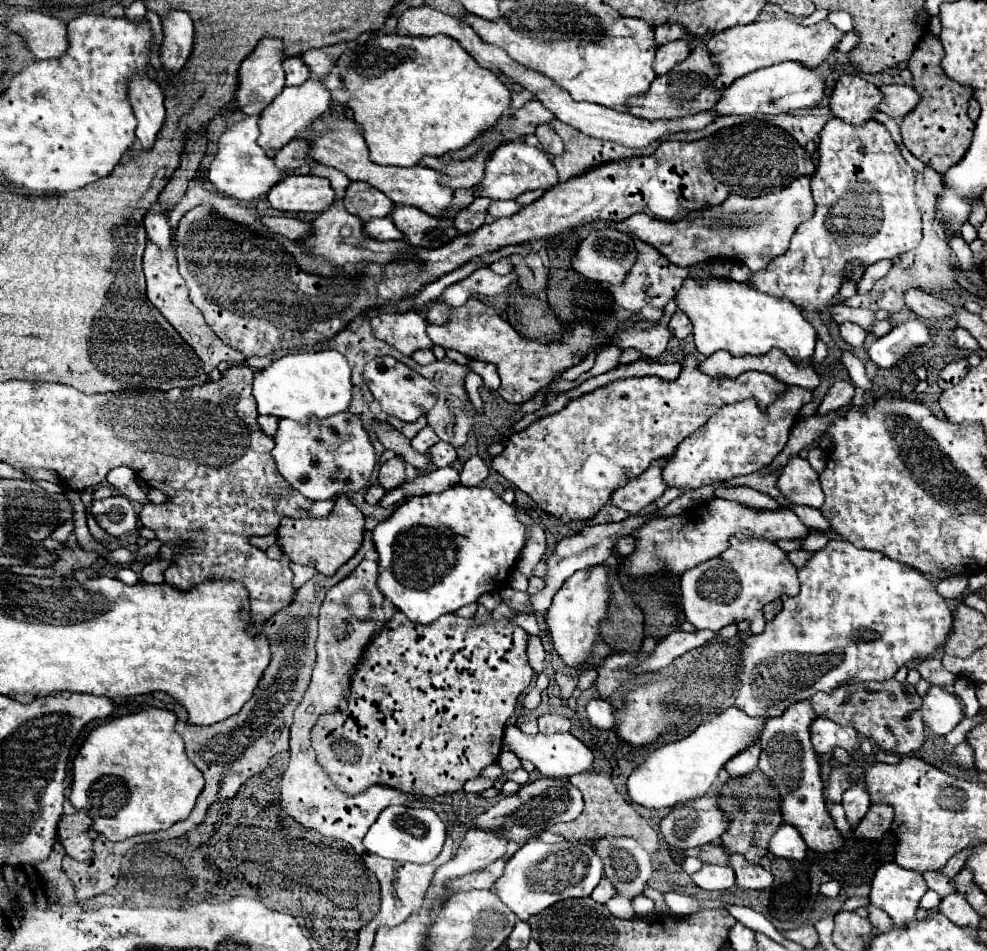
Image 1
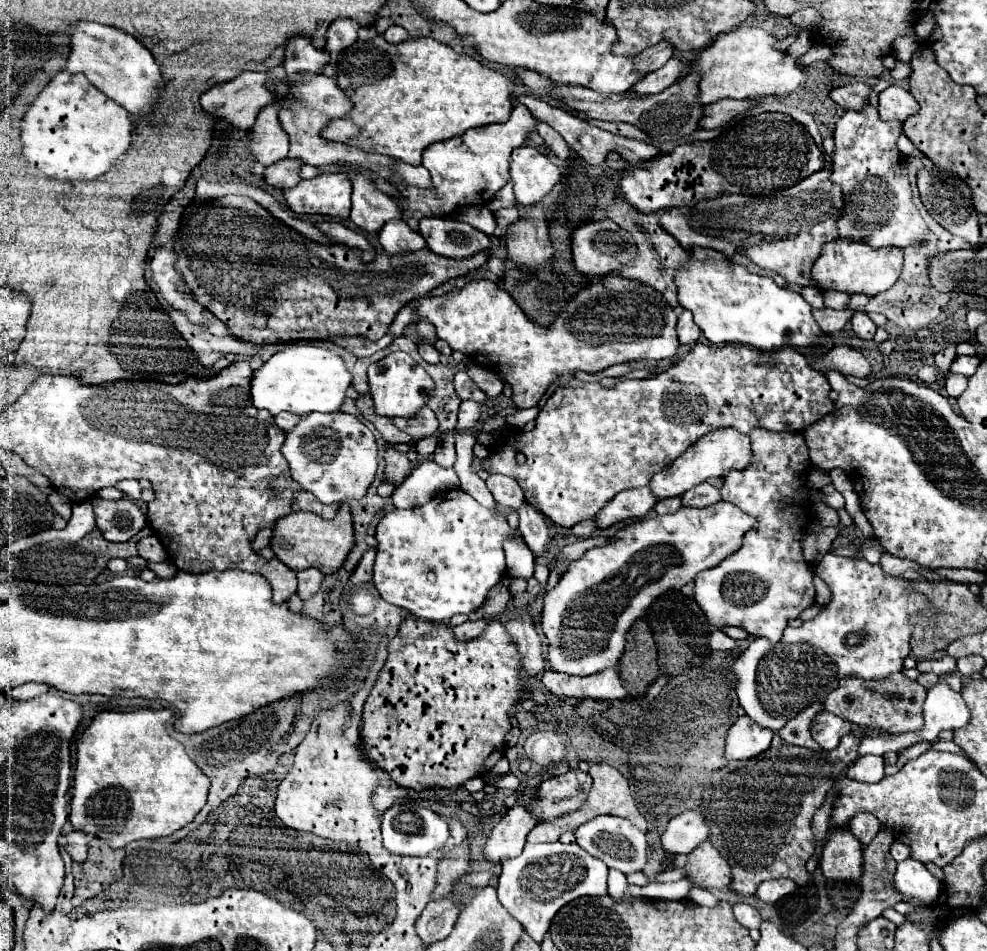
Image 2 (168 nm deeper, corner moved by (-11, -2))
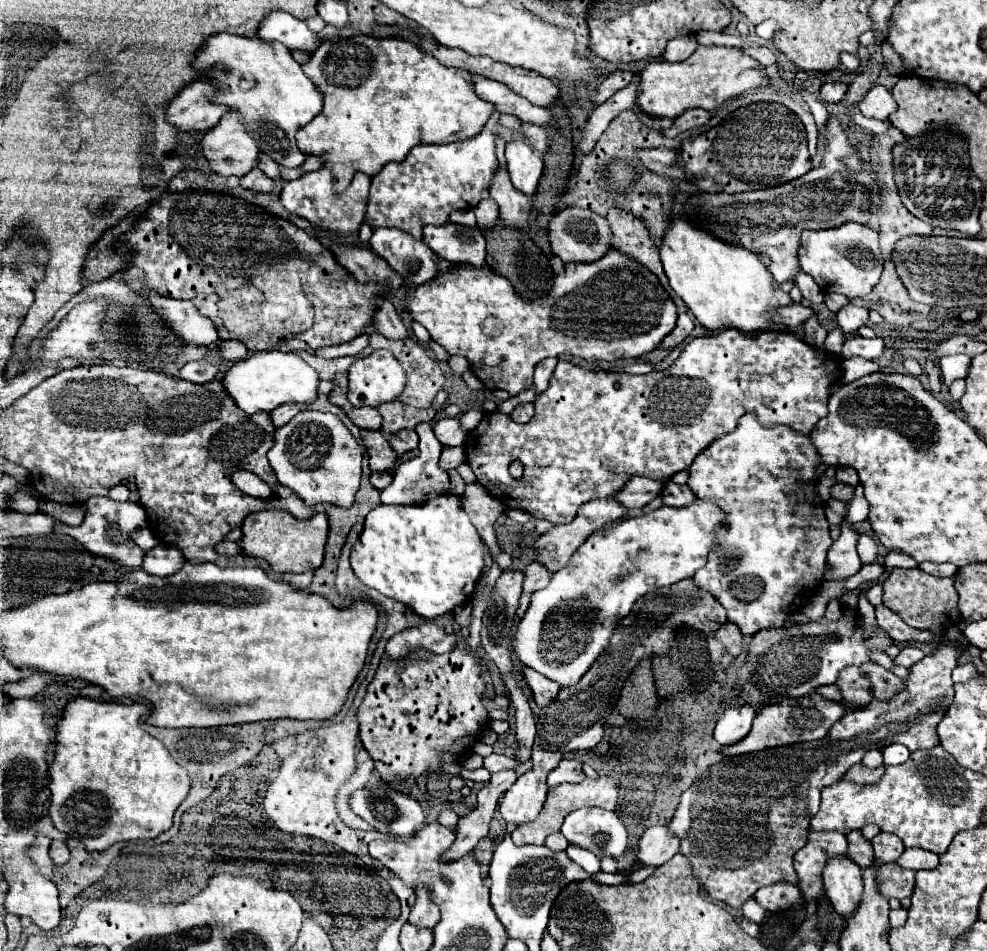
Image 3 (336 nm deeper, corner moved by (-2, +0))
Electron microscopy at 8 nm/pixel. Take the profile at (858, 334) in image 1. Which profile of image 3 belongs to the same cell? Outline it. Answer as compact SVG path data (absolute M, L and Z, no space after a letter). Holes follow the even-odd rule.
M849 303L847 307L843 307L839 313L837 313L837 323L843 331L847 333L853 333L857 331L859 327L867 325L869 321L869 311L865 307L857 307L853 303Z

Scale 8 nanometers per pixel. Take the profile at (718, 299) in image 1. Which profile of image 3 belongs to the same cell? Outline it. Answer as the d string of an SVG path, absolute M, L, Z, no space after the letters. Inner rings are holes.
M673 209L669 211L669 225L659 253L669 285L693 311L697 321L711 331L737 327L745 333L757 333L773 325L771 315L777 307L791 305L791 297L775 287L771 273L755 253L723 243L715 235L699 231L699 227L691 227Z

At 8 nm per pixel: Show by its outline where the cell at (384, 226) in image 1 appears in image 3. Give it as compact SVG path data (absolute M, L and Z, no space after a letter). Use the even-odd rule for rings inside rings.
M375 229L369 247L413 285L423 285L433 279L439 269L439 257L427 243L401 229Z

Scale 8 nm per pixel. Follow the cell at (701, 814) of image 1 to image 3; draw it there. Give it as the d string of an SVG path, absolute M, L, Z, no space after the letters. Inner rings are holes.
M667 825L649 827L637 849L637 859L643 867L661 867L679 851L679 839L669 831Z

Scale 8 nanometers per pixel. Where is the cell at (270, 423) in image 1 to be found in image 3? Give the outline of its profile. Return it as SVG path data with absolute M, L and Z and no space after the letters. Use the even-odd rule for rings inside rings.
M287 403L287 407L277 407L275 411L271 411L273 425L281 427L281 425L289 423L301 409L303 409L303 405L297 405L297 403Z

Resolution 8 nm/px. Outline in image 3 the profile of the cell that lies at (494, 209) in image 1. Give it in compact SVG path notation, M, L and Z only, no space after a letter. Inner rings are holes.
M463 209L463 211L453 211L451 221L459 225L475 225L475 213L473 209Z

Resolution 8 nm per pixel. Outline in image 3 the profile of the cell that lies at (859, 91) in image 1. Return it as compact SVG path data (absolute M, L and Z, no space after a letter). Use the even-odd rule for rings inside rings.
M825 83L821 87L821 99L827 103L839 103L847 93L847 85L845 83Z

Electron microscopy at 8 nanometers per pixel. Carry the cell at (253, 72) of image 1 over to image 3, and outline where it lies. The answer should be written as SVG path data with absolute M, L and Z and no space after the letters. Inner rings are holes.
M193 81L183 87L181 93L169 103L167 121L179 131L209 131L213 129L221 115L227 113L225 105L215 105L211 101L215 87L207 81Z

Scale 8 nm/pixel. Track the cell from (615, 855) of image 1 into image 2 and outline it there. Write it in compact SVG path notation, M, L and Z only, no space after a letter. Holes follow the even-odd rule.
M596 817L584 825L580 825L576 831L576 843L586 849L590 855L596 855L596 857L602 857L602 861L608 865L608 867L614 867L626 875L630 873L636 873L640 869L644 869L646 861L648 861L648 845L646 845L646 835L636 829L632 823L628 823L626 819L620 819L620 817Z

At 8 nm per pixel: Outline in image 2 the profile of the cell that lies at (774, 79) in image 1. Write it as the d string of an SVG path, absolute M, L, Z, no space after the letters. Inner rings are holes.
M722 99L716 103L710 103L704 109L704 119L700 121L700 127L704 129L716 129L726 125L730 119L734 119L734 115L746 113L750 107L758 105L758 99L744 99L744 101L736 101L736 99Z

